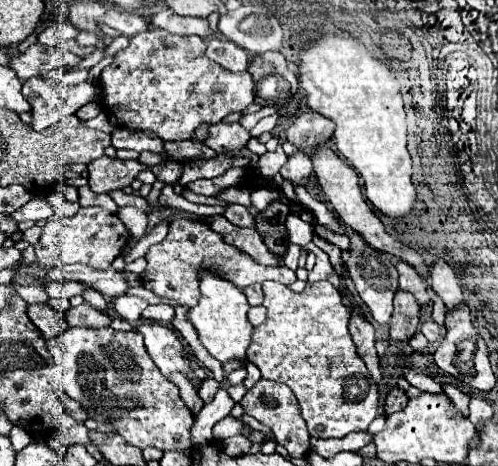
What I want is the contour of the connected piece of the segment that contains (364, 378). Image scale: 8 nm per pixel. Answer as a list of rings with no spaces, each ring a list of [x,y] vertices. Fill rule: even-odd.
[[[266,281],[264,289],[264,307],[266,321],[254,327],[250,347],[246,351],[248,361],[258,365],[264,379],[272,379],[276,383],[286,383],[298,399],[298,407],[306,421],[308,433],[312,437],[330,439],[330,437],[346,437],[352,431],[366,431],[368,425],[378,415],[378,385],[372,381],[370,371],[362,365],[354,343],[350,341],[348,321],[350,311],[342,305],[342,297],[336,287],[328,281],[308,283],[302,293],[294,293],[282,283]]]

